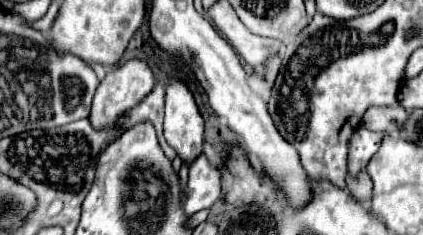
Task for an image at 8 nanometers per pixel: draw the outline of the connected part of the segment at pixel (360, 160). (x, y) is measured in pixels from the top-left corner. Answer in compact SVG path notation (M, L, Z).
M362 127L354 131L354 135L350 137L350 147L348 147L348 173L352 177L358 177L358 173L366 167L370 157L378 151L382 137L384 133L374 133Z

